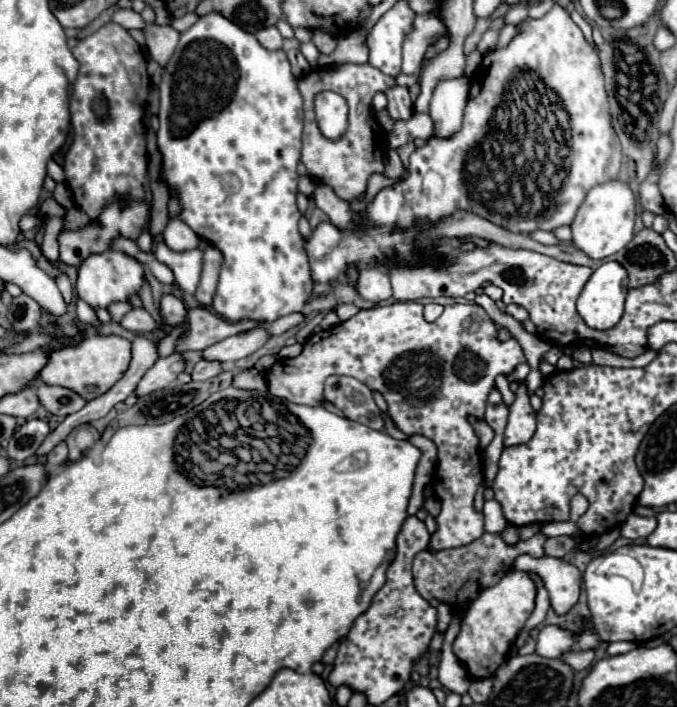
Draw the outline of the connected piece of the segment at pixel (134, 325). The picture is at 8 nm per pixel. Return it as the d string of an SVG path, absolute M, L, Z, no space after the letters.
M132 308L120 322L124 328L136 332L136 334L146 334L158 328L158 324L154 322L154 318L150 316L150 312L146 312L144 308Z

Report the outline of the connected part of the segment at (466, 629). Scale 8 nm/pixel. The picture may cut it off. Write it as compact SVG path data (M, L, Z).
M510 570L496 586L486 588L462 618L460 632L454 640L454 654L466 664L472 678L488 678L506 660L512 642L534 610L536 584L528 572Z

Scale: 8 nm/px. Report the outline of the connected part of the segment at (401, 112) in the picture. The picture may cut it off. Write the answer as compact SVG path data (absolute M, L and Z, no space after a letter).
M394 86L390 92L386 92L388 98L388 112L394 120L408 120L414 114L414 104L410 100L408 88Z

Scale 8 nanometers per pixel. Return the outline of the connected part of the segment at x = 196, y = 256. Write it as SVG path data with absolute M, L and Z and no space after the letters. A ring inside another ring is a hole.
M158 242L154 254L158 262L166 264L174 272L176 284L184 292L194 294L202 272L202 250L194 248L190 252L170 252L170 248L166 248L164 242Z

